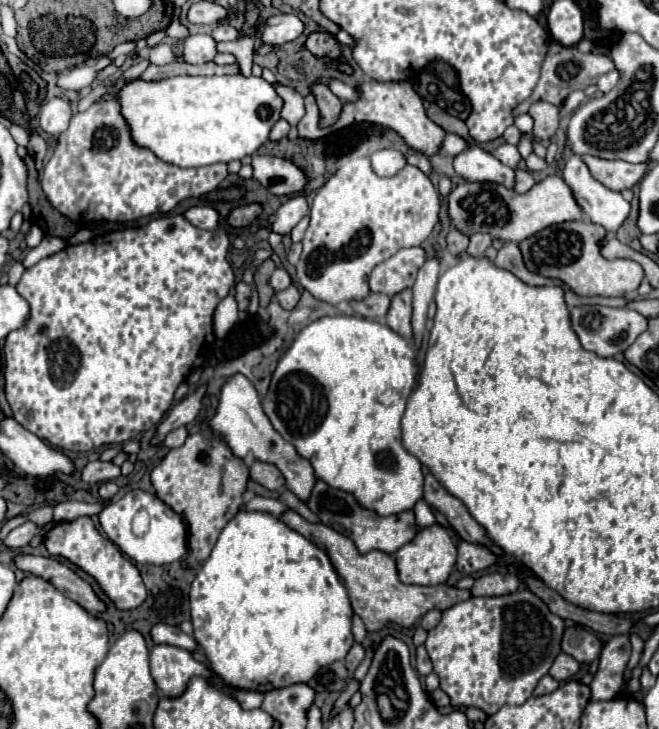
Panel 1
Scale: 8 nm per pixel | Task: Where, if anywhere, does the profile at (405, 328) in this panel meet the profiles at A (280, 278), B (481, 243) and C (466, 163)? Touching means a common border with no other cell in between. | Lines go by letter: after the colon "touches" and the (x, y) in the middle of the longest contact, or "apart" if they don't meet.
A: apart
B: apart
C: apart

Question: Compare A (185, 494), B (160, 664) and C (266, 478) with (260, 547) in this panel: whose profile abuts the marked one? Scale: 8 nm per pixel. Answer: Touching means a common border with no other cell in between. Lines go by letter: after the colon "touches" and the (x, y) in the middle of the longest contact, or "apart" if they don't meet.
A: touches (217, 538)
B: touches (210, 669)
C: apart

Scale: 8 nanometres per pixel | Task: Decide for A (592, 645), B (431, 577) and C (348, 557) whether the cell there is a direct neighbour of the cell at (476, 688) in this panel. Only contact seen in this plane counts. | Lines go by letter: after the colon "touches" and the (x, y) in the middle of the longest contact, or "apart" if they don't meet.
A: touches (562, 638)
B: apart
C: touches (456, 604)

